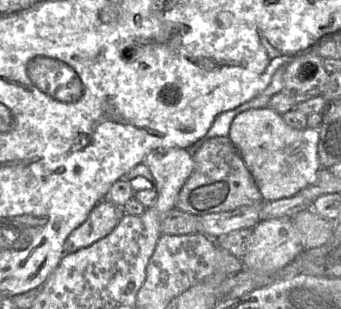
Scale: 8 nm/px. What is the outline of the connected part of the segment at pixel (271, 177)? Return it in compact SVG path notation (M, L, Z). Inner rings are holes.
M268 107L238 114L231 123L228 135L265 202L292 197L314 182L322 168L318 157L318 137L318 130L289 127L281 115Z

